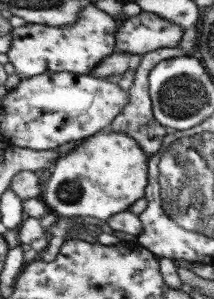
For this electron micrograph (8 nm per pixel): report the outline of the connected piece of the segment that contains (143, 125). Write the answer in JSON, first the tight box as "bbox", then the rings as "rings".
{"bbox":[106,46,185,156],"rings":[[[176,46],[173,48],[160,48],[141,56],[141,61],[139,61],[139,65],[137,65],[137,69],[135,69],[133,75],[133,83],[127,91],[129,102],[122,107],[122,110],[111,120],[110,125],[106,128],[108,131],[125,133],[125,135],[132,137],[146,156],[156,153],[160,148],[163,136],[169,133],[169,130],[163,127],[158,121],[155,121],[155,118],[152,116],[152,105],[147,85],[149,70],[159,63],[159,61],[180,57],[183,53],[185,52]]]}

